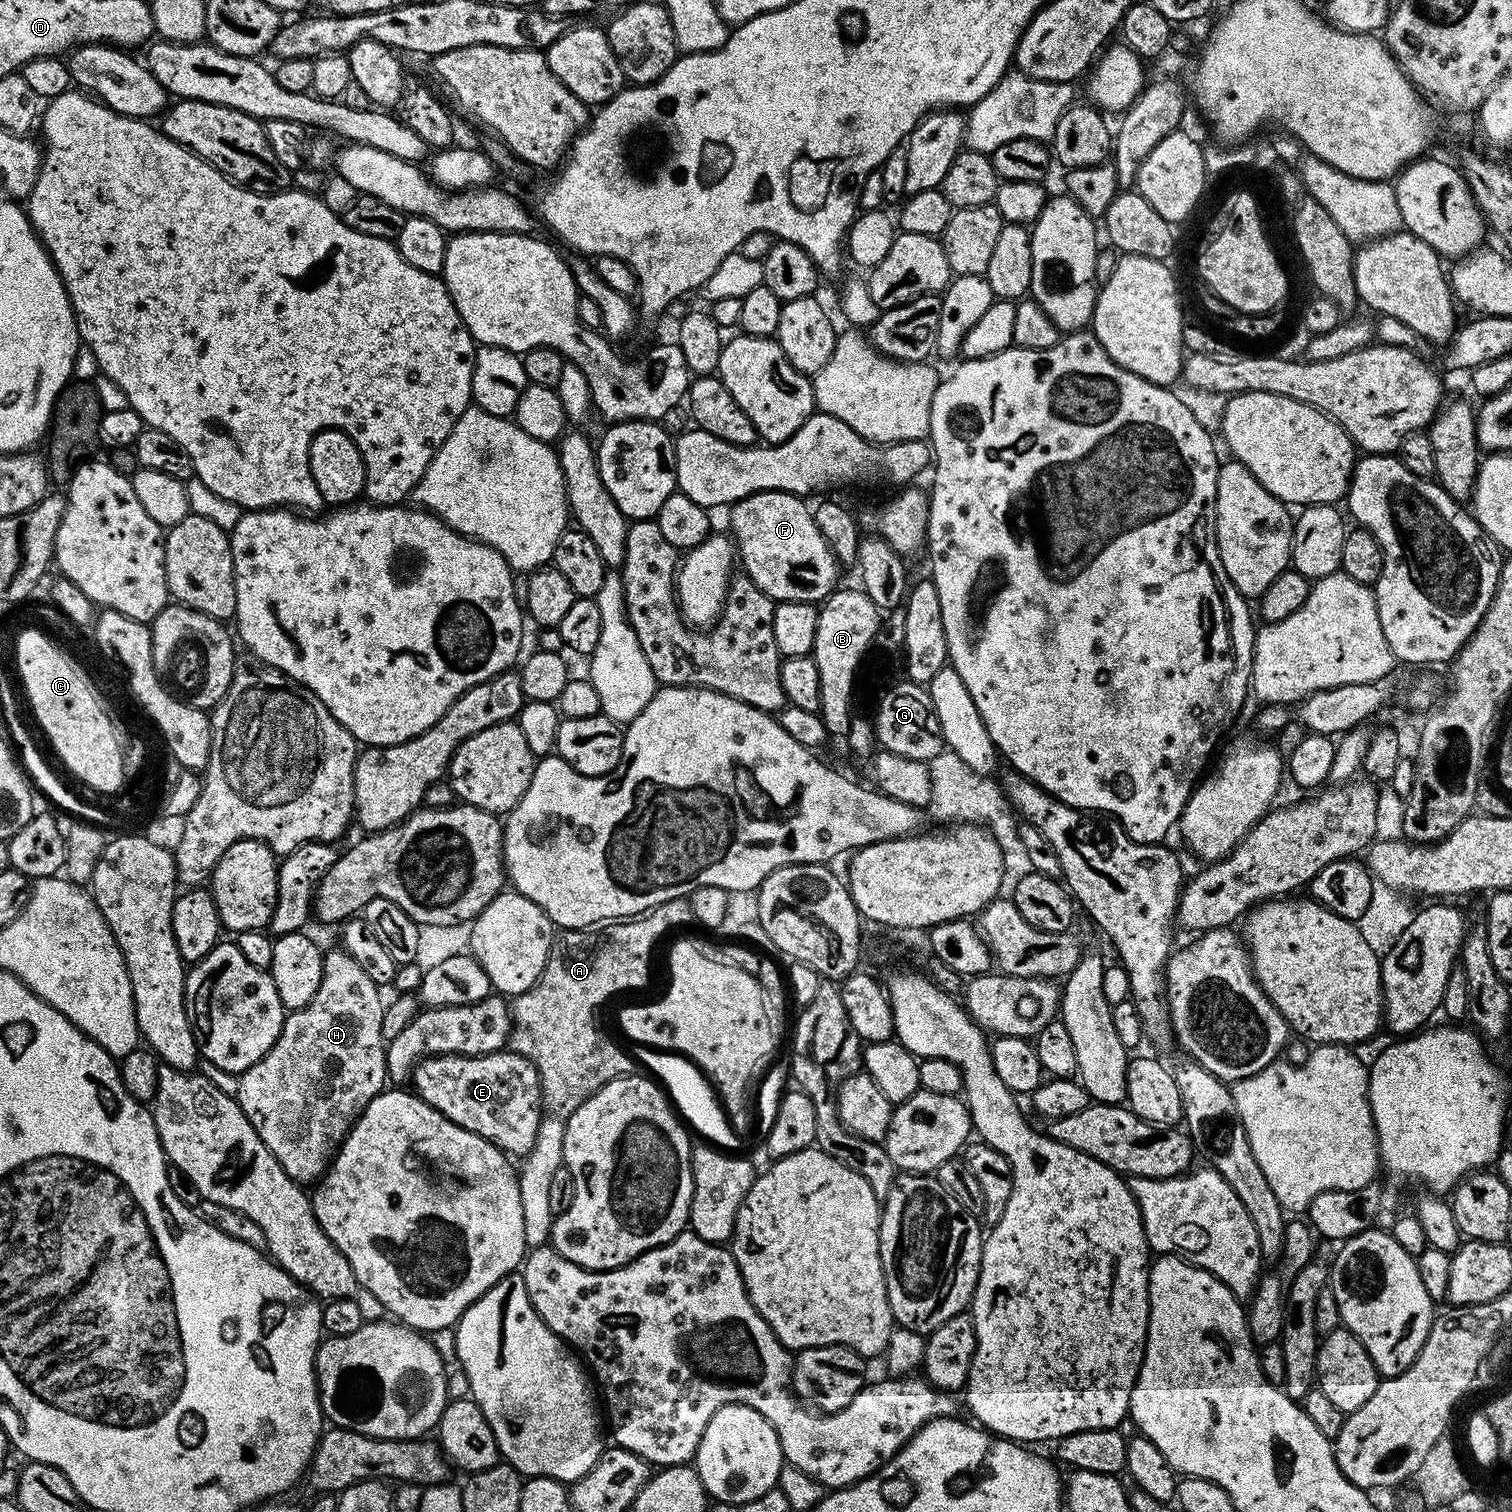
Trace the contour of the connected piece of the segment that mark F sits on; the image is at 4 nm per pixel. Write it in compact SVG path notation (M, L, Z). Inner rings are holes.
M755 492L746 498L742 498L737 504L731 505L732 512L732 532L730 531L731 539L734 541L735 551L738 553L738 560L744 563L743 571L755 582L758 590L762 590L771 600L783 602L806 602L807 604L816 604L823 602L832 595L836 584L836 568L838 569L838 561L836 556L830 550L830 546L826 542L826 538L822 538L822 534L816 525L816 518L811 507L807 508L805 501L794 495L793 492Z

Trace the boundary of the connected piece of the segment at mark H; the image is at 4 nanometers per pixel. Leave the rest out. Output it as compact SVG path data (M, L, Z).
M333 946L332 949L327 949L324 952L324 973L322 982L318 986L318 994L314 994L314 998L310 998L310 1002L304 1008L289 1011L285 1015L278 1042L274 1042L274 1046L270 1046L268 1053L257 1064L250 1066L250 1070L239 1073L240 1081L235 1097L240 1104L242 1114L246 1114L246 1118L250 1118L250 1126L254 1126L254 1130L258 1130L258 1138L262 1138L262 1142L266 1142L266 1150L270 1150L270 1154L274 1154L274 1158L278 1158L282 1170L286 1170L286 1174L290 1174L290 1178L301 1186L308 1186L308 1183L311 1185L323 1177L336 1153L340 1151L340 1146L347 1138L348 1131L352 1129L356 1119L364 1113L365 1106L376 1095L385 1091L386 1085L389 1083L386 1043L382 1036L382 1018L386 1004L384 1000L380 1001L380 992L381 989L369 978L366 970L362 970L362 966L358 966L358 962L354 962L354 958L350 958L350 954L346 954L343 948Z

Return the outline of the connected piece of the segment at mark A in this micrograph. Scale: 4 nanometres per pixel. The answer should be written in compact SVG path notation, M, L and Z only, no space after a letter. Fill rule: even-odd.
M681 898L662 902L657 908L619 922L605 922L591 928L569 928L555 937L552 952L546 966L534 986L521 996L515 997L510 1004L510 1048L529 1060L540 1075L540 1095L542 1104L551 1115L567 1118L582 1106L602 1086L620 1076L637 1071L636 1064L615 1044L600 1033L596 1025L596 1007L607 1002L619 992L640 988L648 980L652 968L652 951L656 943L671 928L692 920L692 906L687 899Z

